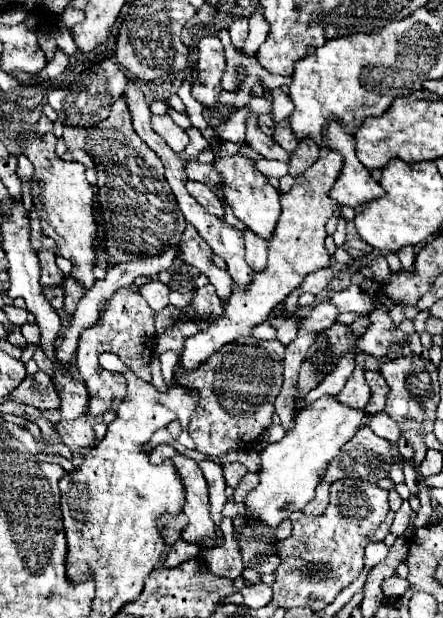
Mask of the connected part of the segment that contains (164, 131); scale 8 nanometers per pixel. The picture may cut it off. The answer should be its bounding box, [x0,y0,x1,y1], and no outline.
[152,115,188,153]

